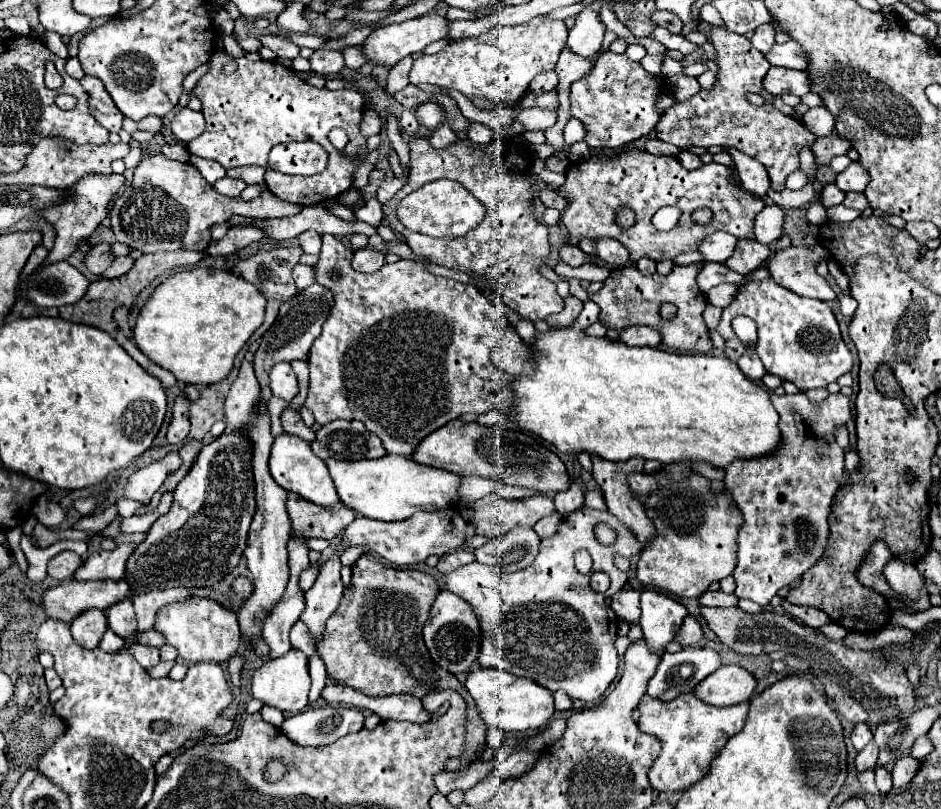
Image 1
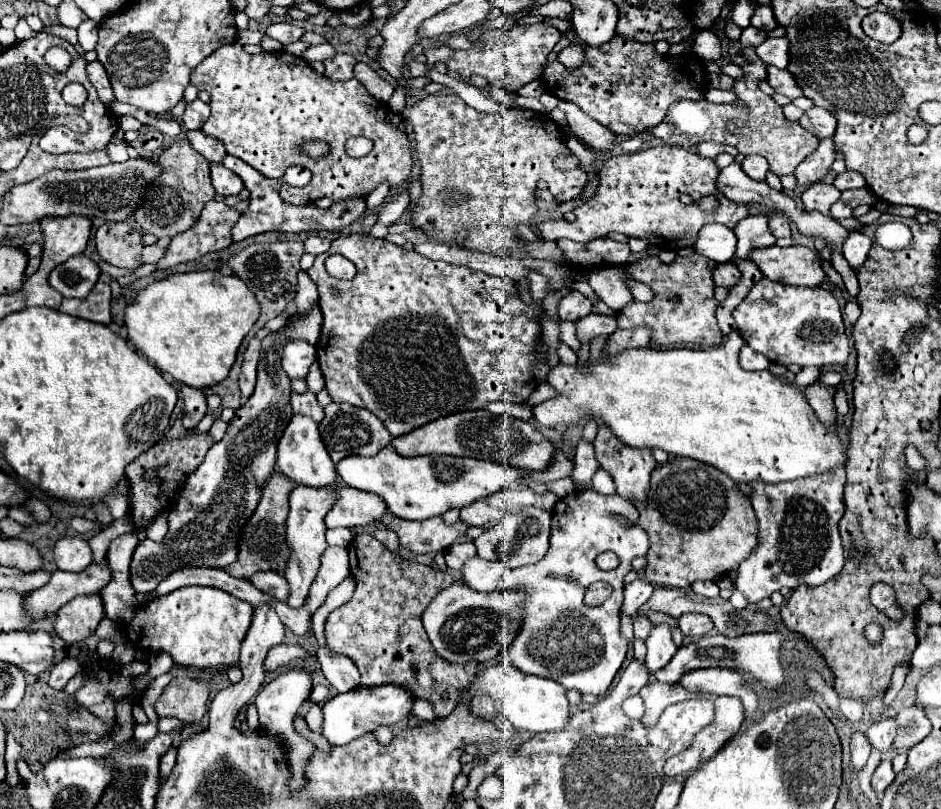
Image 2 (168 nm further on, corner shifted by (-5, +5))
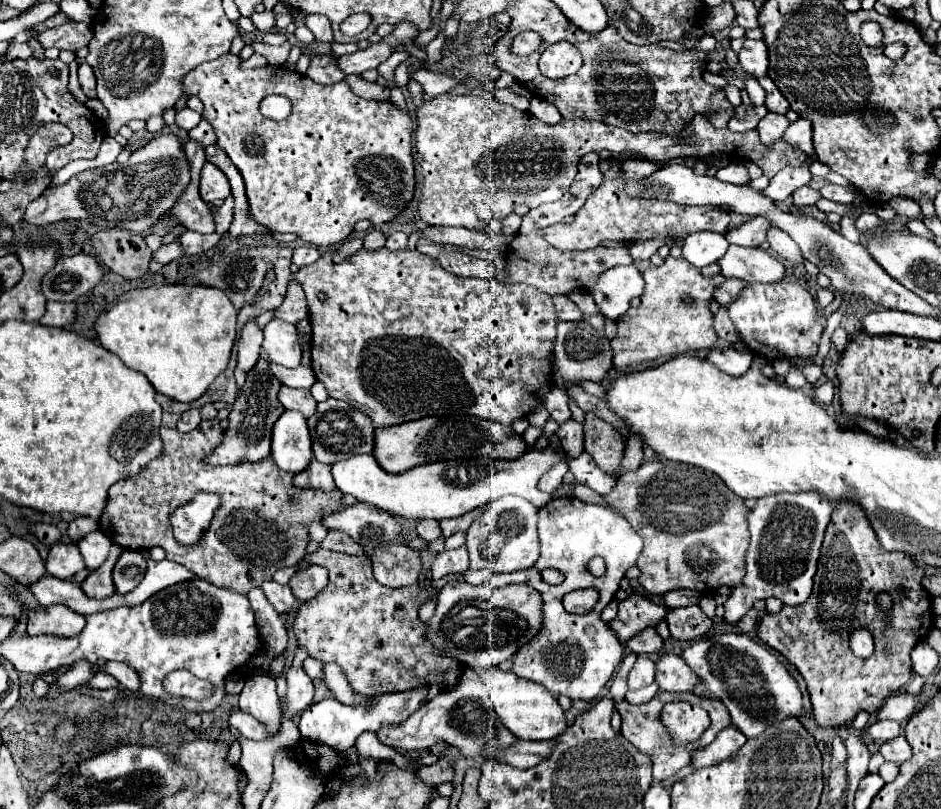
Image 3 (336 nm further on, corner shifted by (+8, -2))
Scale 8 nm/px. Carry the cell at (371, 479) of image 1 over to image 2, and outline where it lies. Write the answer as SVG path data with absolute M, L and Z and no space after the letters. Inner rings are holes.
M391 444L371 458L347 456L335 468L347 486L381 496L387 502L389 512L403 520L427 520L433 516L441 516L451 508L463 508L493 492L517 486L525 480L527 480L527 486L537 496L549 494L547 484L531 482L527 470L511 468L509 464L495 464L489 460L457 458L457 456L403 458L395 452Z

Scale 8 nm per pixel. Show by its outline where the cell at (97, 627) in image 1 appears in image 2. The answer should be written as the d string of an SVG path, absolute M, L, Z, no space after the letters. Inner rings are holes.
M75 596L59 612L55 620L55 634L67 644L79 644L89 638L103 618L101 596Z

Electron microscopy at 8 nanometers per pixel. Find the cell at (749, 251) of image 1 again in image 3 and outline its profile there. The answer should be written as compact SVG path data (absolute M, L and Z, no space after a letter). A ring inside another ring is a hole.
M750 219L746 223L740 223L738 227L730 229L726 233L728 243L742 245L742 247L760 247L766 241L766 231L770 223L766 219Z

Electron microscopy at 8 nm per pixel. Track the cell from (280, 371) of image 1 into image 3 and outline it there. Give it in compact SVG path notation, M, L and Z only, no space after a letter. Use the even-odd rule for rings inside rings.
M272 319L264 327L262 349L266 351L272 363L278 363L282 367L294 369L294 367L300 367L302 363L302 349L298 345L296 325L290 325L286 321Z

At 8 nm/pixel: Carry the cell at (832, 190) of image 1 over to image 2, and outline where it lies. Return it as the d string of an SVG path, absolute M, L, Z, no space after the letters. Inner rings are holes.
M815 182L803 192L801 200L803 200L805 210L819 210L821 214L829 214L831 204L837 202L839 196L841 192L835 186L825 184L825 182Z

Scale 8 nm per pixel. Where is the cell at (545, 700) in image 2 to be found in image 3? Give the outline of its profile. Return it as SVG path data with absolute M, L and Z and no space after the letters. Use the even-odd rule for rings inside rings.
M498 667L482 671L480 677L482 683L486 685L496 715L516 739L546 741L546 739L554 739L558 733L566 729L564 711L558 705L558 701L550 695L550 691L546 691L546 687L538 683L530 683L528 679L518 679L512 671L502 671Z

